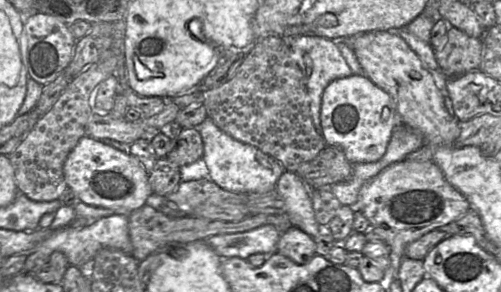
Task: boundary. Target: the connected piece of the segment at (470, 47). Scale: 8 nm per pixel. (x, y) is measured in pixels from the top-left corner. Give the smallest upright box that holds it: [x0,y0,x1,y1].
[436,27,483,76]

